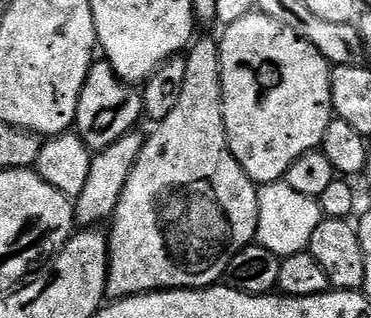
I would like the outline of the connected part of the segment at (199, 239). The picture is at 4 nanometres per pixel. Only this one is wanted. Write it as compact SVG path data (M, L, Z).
M187 63L180 102L176 102L168 118L157 121L155 128L158 129L151 136L145 137L114 215L108 221L110 257L106 295L114 300L146 292L169 292L172 288L215 287L225 277L228 262L255 243L258 235L258 188L244 174L228 146L217 63Z

